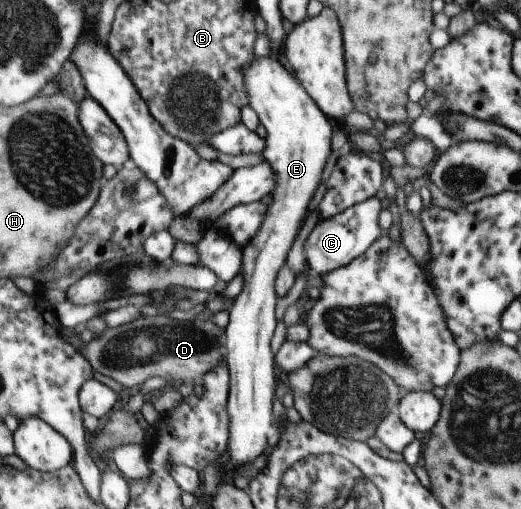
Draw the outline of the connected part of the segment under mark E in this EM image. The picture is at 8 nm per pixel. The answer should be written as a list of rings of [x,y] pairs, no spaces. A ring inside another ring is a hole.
[[[274,57],[256,58],[243,70],[243,82],[249,96],[249,106],[254,110],[258,122],[264,127],[265,146],[262,157],[276,175],[276,189],[272,191],[270,211],[266,211],[266,227],[258,231],[258,239],[254,243],[248,243],[242,249],[242,291],[232,301],[230,307],[230,321],[224,333],[224,359],[229,370],[229,395],[226,409],[230,419],[230,431],[228,439],[228,451],[230,466],[241,467],[251,465],[254,457],[260,455],[260,451],[266,447],[266,433],[272,425],[272,413],[270,413],[270,401],[274,395],[274,369],[272,369],[272,351],[270,351],[270,337],[274,331],[274,279],[282,263],[286,261],[286,253],[302,225],[306,207],[310,203],[310,197],[314,189],[320,183],[320,173],[328,161],[330,153],[330,125],[328,119],[320,113],[321,108],[314,105],[314,101],[304,93],[304,89],[294,81],[294,77],[274,61]]]

